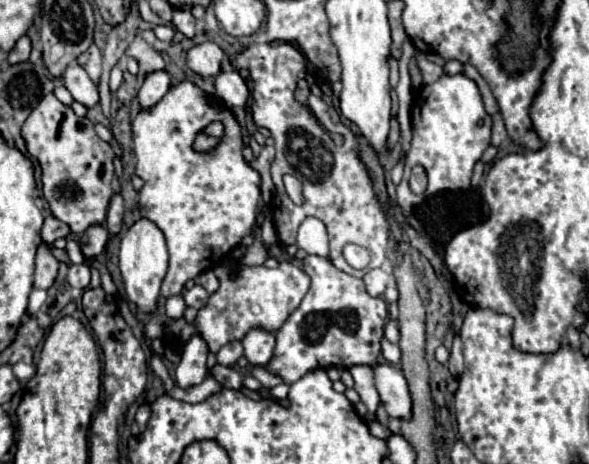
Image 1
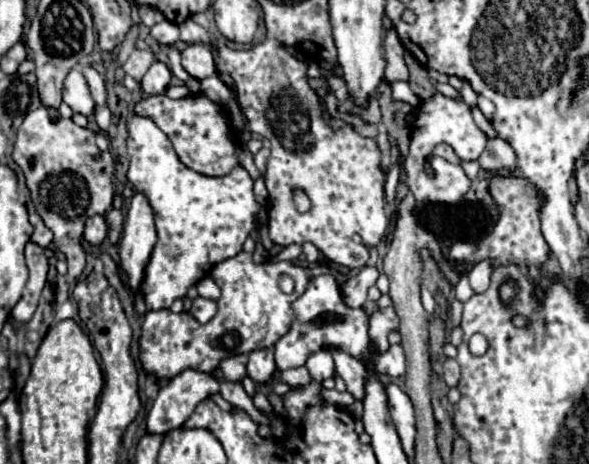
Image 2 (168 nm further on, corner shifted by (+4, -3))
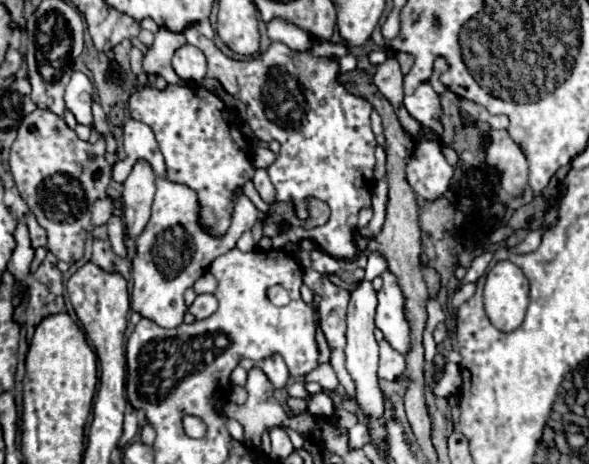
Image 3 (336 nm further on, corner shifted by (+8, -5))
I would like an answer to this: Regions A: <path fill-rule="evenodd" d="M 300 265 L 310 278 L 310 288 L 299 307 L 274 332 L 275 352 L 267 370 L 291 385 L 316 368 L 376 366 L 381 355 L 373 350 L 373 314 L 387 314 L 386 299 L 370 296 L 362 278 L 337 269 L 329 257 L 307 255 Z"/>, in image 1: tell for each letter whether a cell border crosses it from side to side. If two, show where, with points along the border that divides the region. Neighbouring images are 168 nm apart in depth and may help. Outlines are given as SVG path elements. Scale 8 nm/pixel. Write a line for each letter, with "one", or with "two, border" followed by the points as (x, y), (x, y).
A: one

